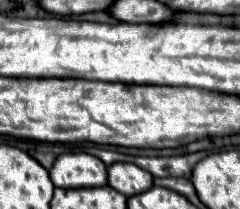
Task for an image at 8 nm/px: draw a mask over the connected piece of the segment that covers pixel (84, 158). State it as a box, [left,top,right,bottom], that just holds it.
[50,152,106,188]

